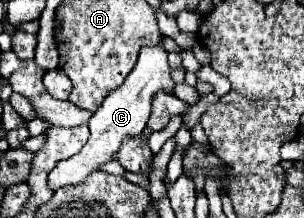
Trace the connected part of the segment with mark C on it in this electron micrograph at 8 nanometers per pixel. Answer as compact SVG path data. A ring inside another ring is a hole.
M162 38L156 46L152 46L152 48L144 46L140 50L138 62L136 62L134 70L126 76L124 84L120 88L116 88L114 92L110 92L110 96L106 96L102 106L90 118L90 122L88 122L88 128L90 128L88 142L82 146L82 150L78 154L74 154L66 160L60 160L52 168L52 172L48 174L48 188L52 192L56 192L62 186L82 184L92 172L100 170L102 164L112 162L114 154L120 150L122 142L126 138L138 136L146 128L146 122L148 122L150 112L152 112L152 100L160 90L164 90L168 94L174 94L174 82L170 78L170 66L168 66L168 52L164 50Z

